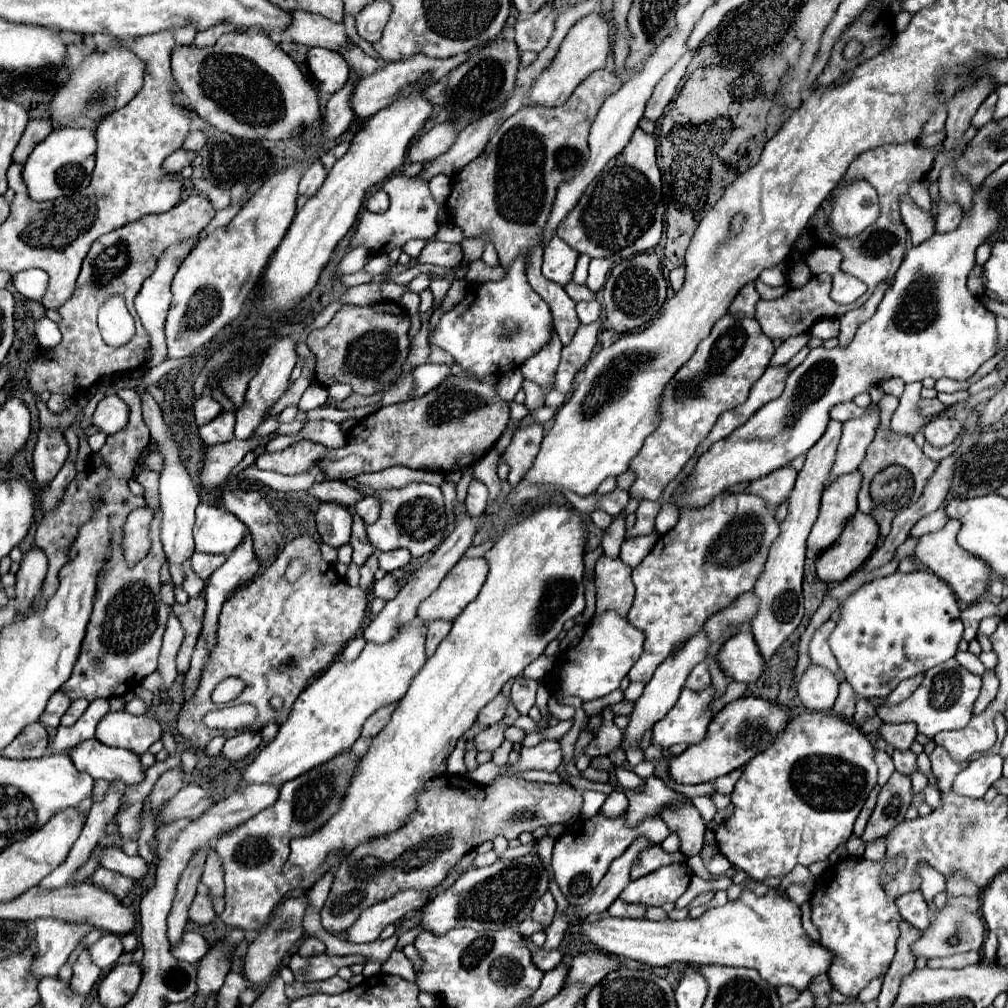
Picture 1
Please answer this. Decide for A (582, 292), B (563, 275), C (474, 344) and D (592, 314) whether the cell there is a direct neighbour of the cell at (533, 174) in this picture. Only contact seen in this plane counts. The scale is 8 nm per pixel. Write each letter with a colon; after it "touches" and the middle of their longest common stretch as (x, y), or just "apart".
A: touches (568, 294)
B: touches (541, 270)
C: touches (535, 290)
D: touches (577, 314)

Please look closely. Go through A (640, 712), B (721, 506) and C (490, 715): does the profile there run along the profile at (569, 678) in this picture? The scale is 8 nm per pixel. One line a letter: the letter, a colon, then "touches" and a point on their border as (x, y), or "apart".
A: apart
B: touches (642, 645)
C: apart

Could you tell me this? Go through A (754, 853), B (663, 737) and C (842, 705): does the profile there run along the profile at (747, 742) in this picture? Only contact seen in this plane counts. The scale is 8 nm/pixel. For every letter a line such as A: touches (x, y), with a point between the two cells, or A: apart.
A: touches (771, 744)
B: touches (705, 734)
C: apart

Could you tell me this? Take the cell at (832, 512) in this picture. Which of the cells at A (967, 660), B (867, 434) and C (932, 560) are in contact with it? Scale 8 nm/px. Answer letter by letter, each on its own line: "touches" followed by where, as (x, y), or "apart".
A: apart
B: touches (844, 474)
C: apart

